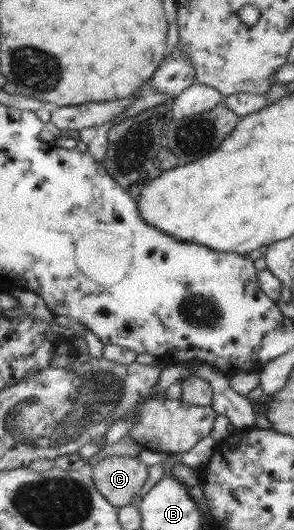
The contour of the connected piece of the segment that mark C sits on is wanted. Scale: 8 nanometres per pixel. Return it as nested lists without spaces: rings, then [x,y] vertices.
[[[108,455],[92,466],[90,473],[98,490],[116,507],[130,505],[145,487],[150,466],[137,457]]]

